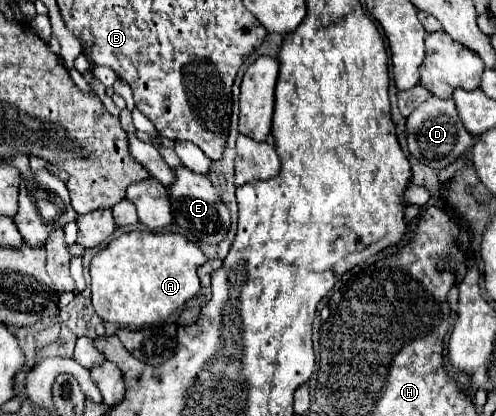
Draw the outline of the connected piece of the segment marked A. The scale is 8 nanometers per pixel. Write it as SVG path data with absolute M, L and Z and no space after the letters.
M128 232L120 238L112 240L104 250L100 250L90 264L90 276L92 276L92 306L94 312L104 320L112 324L122 326L152 326L156 322L166 320L172 312L182 308L190 298L194 298L200 290L198 280L198 266L206 262L206 256L202 250L186 240L182 234L174 232Z

